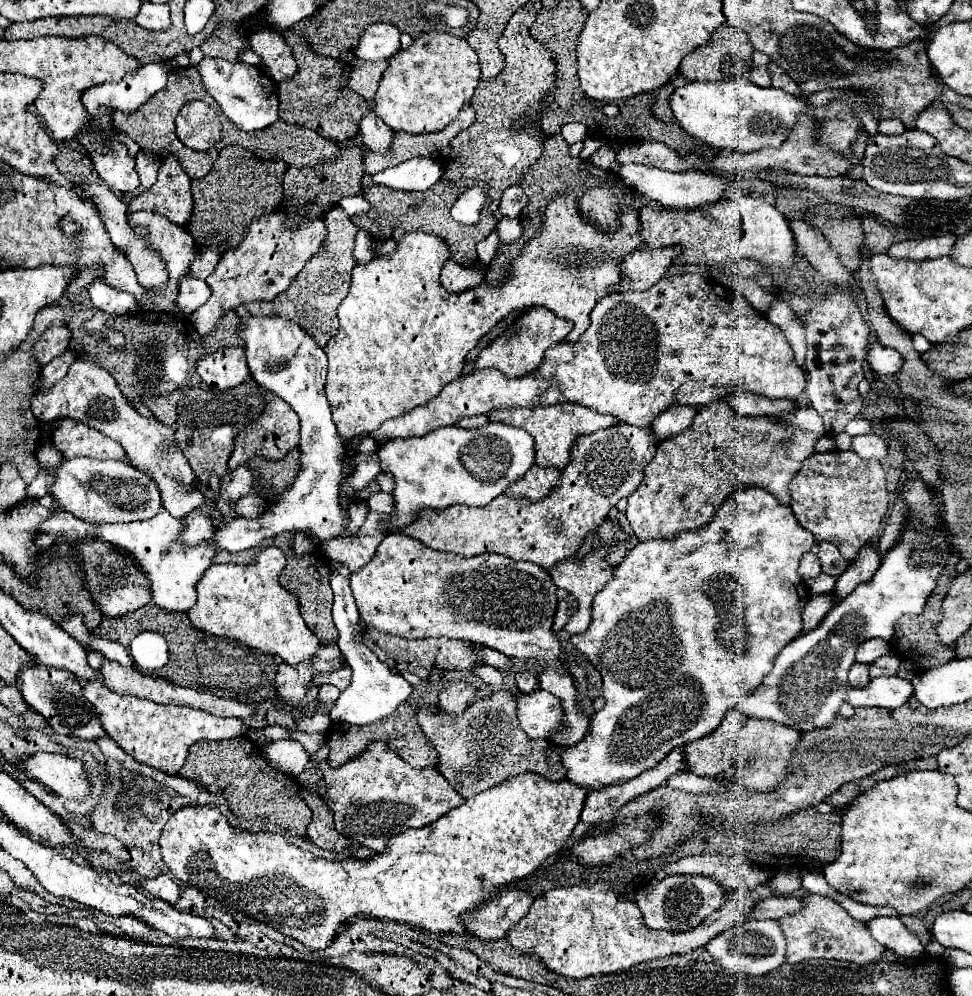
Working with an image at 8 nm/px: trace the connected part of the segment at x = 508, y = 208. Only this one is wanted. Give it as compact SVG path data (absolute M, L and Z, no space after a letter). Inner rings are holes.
M510 186L504 196L502 196L502 204L500 204L500 212L504 216L512 216L518 218L522 208L528 204L528 196L524 194L524 190L520 186Z

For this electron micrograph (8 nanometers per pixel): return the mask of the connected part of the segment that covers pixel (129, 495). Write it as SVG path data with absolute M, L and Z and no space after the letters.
M64 460L56 470L56 482L50 488L50 494L60 510L66 510L76 518L88 520L92 524L150 520L162 508L162 498L156 482L138 468L116 460Z

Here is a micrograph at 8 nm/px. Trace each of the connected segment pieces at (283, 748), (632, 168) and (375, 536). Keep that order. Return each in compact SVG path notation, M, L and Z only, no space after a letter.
M278 740L264 748L264 758L270 768L282 772L282 774L294 774L302 772L302 768L308 764L306 750L296 740Z
M628 164L620 167L618 173L628 188L636 190L644 196L648 196L650 200L666 206L666 208L696 208L708 202L716 202L728 188L732 188L732 184L720 176L710 176L710 174L700 174L700 172L666 172L666 170L658 170L652 166L644 166L644 164Z
M368 512L366 522L354 536L328 540L322 544L322 550L332 562L344 564L350 572L358 572L362 566L366 566L366 562L372 560L378 544L388 536L388 520L388 514Z

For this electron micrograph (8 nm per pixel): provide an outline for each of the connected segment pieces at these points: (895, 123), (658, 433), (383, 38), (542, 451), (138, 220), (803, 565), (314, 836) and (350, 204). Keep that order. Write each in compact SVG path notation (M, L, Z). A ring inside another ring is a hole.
M883 119L878 120L878 132L882 134L902 134L906 128L900 120L896 119Z
M692 406L668 408L666 412L662 412L662 416L656 416L656 420L650 426L654 430L654 438L660 442L664 438L676 436L678 432L682 432L684 428L688 428L692 424L694 414L696 414L696 408L692 408Z
M372 24L366 28L358 48L356 58L362 60L390 60L400 50L400 32L392 24Z
M554 404L546 408L510 408L510 410L494 410L488 414L490 422L502 422L508 426L516 426L526 430L536 444L536 464L538 466L554 466L554 468L566 468L570 464L570 450L576 442L576 438L592 434L596 430L608 428L618 424L612 416L602 416L586 406L580 404Z
M130 212L128 222L134 228L146 228L152 246L164 256L168 264L170 278L178 278L188 272L196 250L194 240L186 232L184 226L178 226L166 216L160 216L156 212Z
M808 552L806 556L802 556L800 560L800 568L798 568L798 576L802 580L812 580L812 578L818 578L822 574L822 566L820 566L820 560L816 554Z
M302 790L302 798L306 802L310 802L310 808L314 812L312 822L308 824L308 838L324 850L334 850L334 852L346 850L346 840L336 832L332 812L330 812L330 808L324 806L322 798L318 798L316 794L312 794L308 790Z
M364 196L342 198L342 200L340 200L340 206L344 208L344 212L346 212L348 216L352 216L352 214L364 214L364 212L368 212L368 208L370 208L370 204L364 200Z

